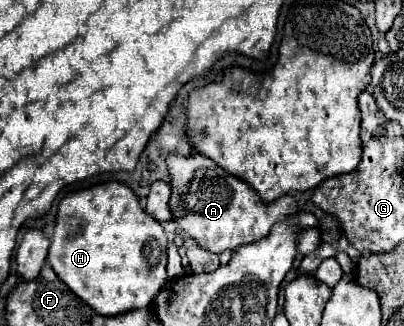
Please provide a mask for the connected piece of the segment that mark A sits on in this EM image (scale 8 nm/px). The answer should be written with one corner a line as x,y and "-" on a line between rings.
192,154
192,156
170,156
168,158
168,172
170,172
170,186
172,186
172,198
170,198
170,210
172,216
176,218
178,226
186,232
186,236
194,238
198,246
202,246
204,250
216,252
220,254
222,250
232,250
240,244
250,244
256,240
262,240
268,236
270,228
278,222
284,220
288,214
294,214
298,210
298,204
292,196
280,196
278,200
264,204
258,194
254,194
254,190
250,186
246,186
246,182
238,180
236,176
228,174
226,170
222,170
216,162
212,162
210,158
202,156
202,154

